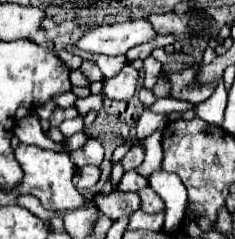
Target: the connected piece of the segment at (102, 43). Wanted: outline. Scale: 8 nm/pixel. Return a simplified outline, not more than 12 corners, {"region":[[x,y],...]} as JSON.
{"region":[[150,22],[88,30],[76,46],[118,56],[150,42]]}

